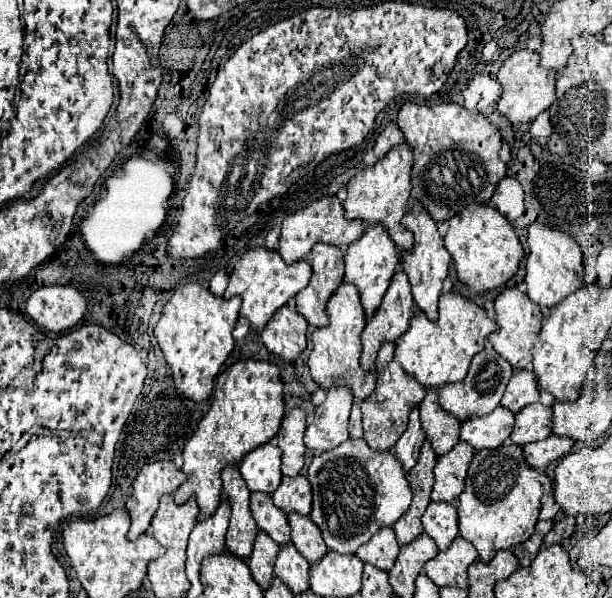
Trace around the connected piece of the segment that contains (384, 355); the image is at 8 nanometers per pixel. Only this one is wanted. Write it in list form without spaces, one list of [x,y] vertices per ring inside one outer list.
[[[385,341],[381,345],[381,351],[377,355],[375,367],[379,371],[379,379],[377,379],[377,387],[375,391],[361,403],[361,411],[363,411],[363,429],[365,429],[365,441],[375,447],[375,451],[383,451],[387,447],[393,447],[395,441],[399,439],[399,435],[405,431],[407,427],[407,415],[411,411],[411,407],[419,405],[425,397],[425,387],[421,387],[411,375],[407,375],[403,371],[403,367],[399,367],[399,363],[395,363],[393,359],[393,351],[395,345],[391,345],[389,341]]]

